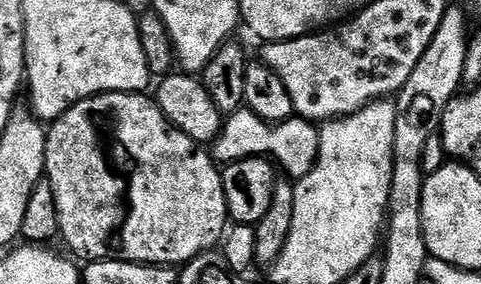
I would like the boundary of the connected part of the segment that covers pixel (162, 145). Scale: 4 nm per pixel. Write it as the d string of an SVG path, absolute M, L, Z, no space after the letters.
M145 93L136 94L98 94L94 98L85 98L68 112L54 119L47 133L47 156L45 177L51 182L52 195L55 196L56 212L59 216L61 240L70 245L71 255L79 254L85 260L113 260L116 262L144 262L148 266L181 267L191 262L196 256L215 249L223 241L227 233L228 215L226 213L226 197L222 183L222 170L216 165L215 159L206 154L199 143L193 142L184 132L173 126L158 107L157 101Z

